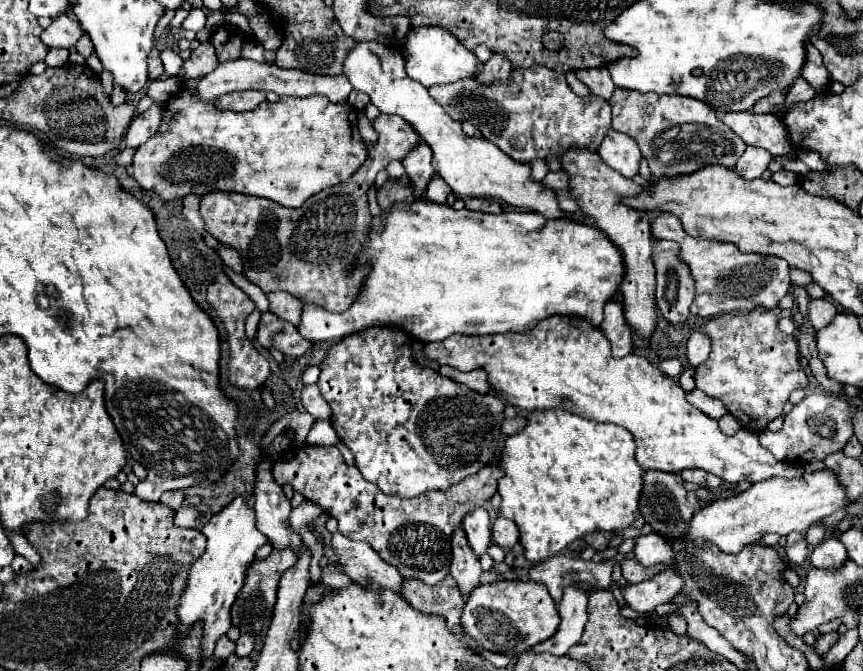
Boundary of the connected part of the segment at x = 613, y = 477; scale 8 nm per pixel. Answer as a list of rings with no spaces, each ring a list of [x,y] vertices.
[[[564,407],[536,409],[526,419],[526,427],[504,441],[504,449],[496,465],[504,471],[504,477],[498,479],[498,493],[502,495],[498,513],[518,525],[520,543],[526,547],[524,557],[530,563],[556,555],[572,541],[584,537],[584,533],[622,531],[626,527],[644,525],[638,511],[642,469],[634,461],[634,437],[628,429],[614,423],[586,419]]]

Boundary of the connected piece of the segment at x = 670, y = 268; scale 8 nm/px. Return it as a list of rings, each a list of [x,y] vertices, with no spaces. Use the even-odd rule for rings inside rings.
[[[654,241],[656,305],[670,323],[684,323],[690,315],[694,285],[688,267],[680,261],[674,241]]]

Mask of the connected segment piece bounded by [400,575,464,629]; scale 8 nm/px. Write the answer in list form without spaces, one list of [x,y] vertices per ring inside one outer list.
[[[450,575],[436,585],[426,585],[416,579],[404,579],[400,593],[404,593],[404,599],[412,603],[414,609],[428,611],[428,613],[440,613],[442,617],[446,617],[450,629],[460,627],[464,597],[456,581]]]

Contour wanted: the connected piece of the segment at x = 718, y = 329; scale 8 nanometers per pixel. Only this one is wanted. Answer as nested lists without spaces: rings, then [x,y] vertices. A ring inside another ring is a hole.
[[[752,309],[748,313],[720,315],[702,327],[712,337],[712,353],[696,367],[696,387],[724,401],[742,427],[754,433],[762,433],[770,421],[784,413],[792,391],[808,387],[808,377],[798,363],[796,341],[784,337],[776,323],[778,317],[772,311]]]

